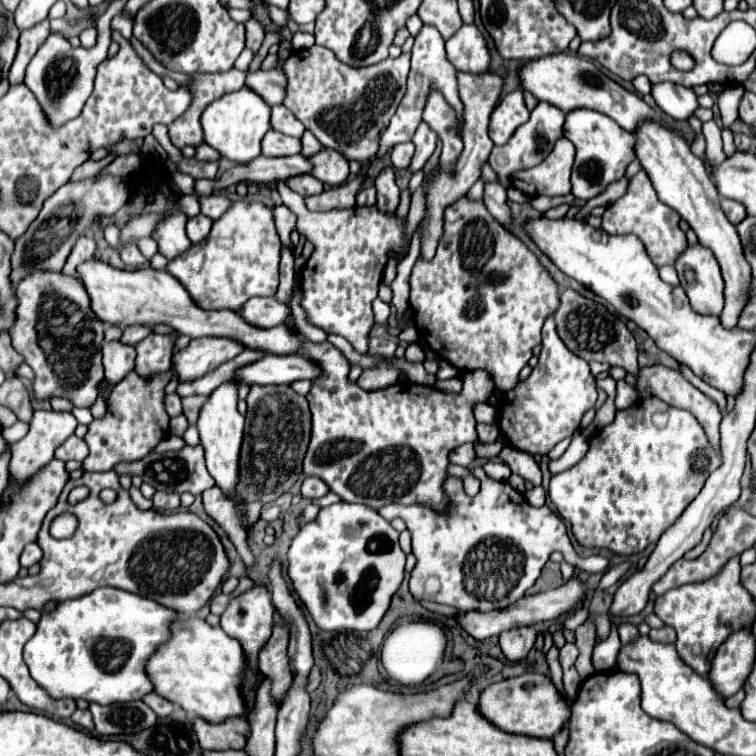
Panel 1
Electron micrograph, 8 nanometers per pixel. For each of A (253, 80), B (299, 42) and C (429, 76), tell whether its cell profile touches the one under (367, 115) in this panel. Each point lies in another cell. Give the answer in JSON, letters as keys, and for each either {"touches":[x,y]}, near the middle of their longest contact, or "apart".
{"A":{"touches":[284,77]},"B":{"touches":[306,48]},"C":{"touches":[396,108]}}

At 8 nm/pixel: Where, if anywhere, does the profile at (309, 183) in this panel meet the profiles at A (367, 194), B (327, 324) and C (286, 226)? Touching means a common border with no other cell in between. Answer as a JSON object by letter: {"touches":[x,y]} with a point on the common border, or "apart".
{"A":"apart","B":{"touches":[293,190]},"C":"apart"}

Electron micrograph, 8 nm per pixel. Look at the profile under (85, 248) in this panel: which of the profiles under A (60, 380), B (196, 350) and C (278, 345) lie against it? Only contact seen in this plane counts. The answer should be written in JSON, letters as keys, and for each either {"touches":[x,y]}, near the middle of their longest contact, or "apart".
{"A":{"touches":[70,276]},"B":"apart","C":{"touches":[80,264]}}

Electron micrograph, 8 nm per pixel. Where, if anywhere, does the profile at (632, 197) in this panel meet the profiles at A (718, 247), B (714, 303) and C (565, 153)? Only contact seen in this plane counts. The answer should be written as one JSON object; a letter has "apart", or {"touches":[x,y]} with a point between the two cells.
{"A":{"touches":[658,197]},"B":{"touches":[680,256]},"C":"apart"}

